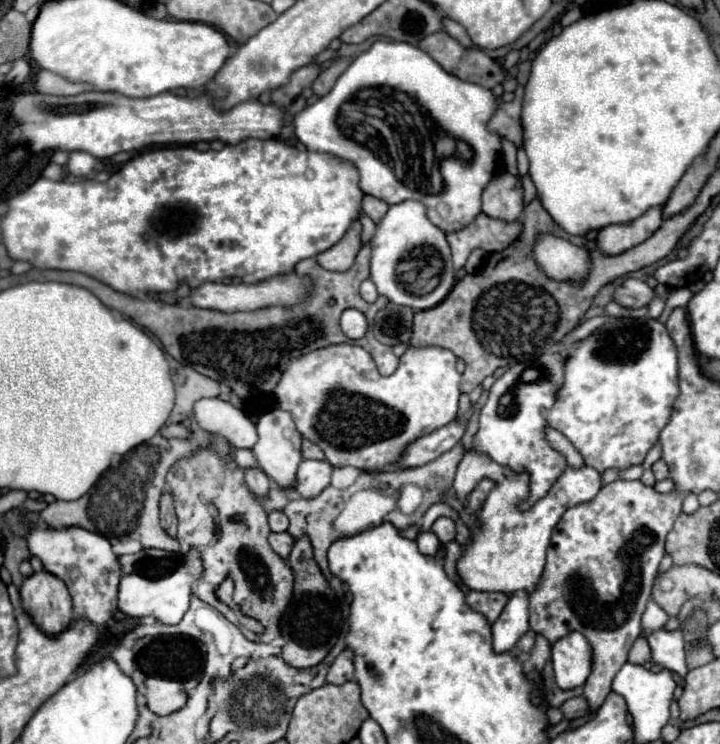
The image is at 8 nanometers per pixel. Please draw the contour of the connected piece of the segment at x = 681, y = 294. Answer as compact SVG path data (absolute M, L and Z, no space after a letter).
M682 287L682 289L674 289L672 293L670 293L670 297L666 299L666 309L664 309L664 313L660 315L660 323L666 323L668 321L668 315L670 315L670 311L672 309L676 309L676 307L686 307L688 305L688 299L692 299L692 291L690 289L686 289L686 287Z

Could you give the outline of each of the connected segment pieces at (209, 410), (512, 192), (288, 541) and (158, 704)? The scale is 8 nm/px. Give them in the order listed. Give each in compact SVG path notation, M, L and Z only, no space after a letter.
M200 399L194 405L194 413L202 429L226 437L236 449L252 449L256 445L256 425L232 403L222 399Z
M510 173L496 175L482 195L482 213L512 223L522 213L522 187Z
M286 531L284 533L270 533L270 545L272 545L274 553L278 553L286 561L288 555L290 555L290 551L292 551L294 539Z
M148 677L142 687L142 693L146 695L150 711L156 715L176 713L180 711L180 707L184 707L188 699L188 693L182 683L162 677Z

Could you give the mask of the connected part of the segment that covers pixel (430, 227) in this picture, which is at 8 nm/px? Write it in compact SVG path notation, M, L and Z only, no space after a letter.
M404 201L392 205L384 219L376 225L376 233L372 237L372 259L370 259L370 279L378 287L378 293L388 297L396 305L406 305L416 311L432 309L444 301L448 291L454 287L454 267L452 255L446 241L446 235L428 219L424 203Z

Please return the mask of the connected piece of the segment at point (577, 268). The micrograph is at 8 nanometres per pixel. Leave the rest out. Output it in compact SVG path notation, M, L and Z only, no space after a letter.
M540 235L536 239L534 259L548 277L570 283L582 283L590 265L590 253L586 249L554 235Z

